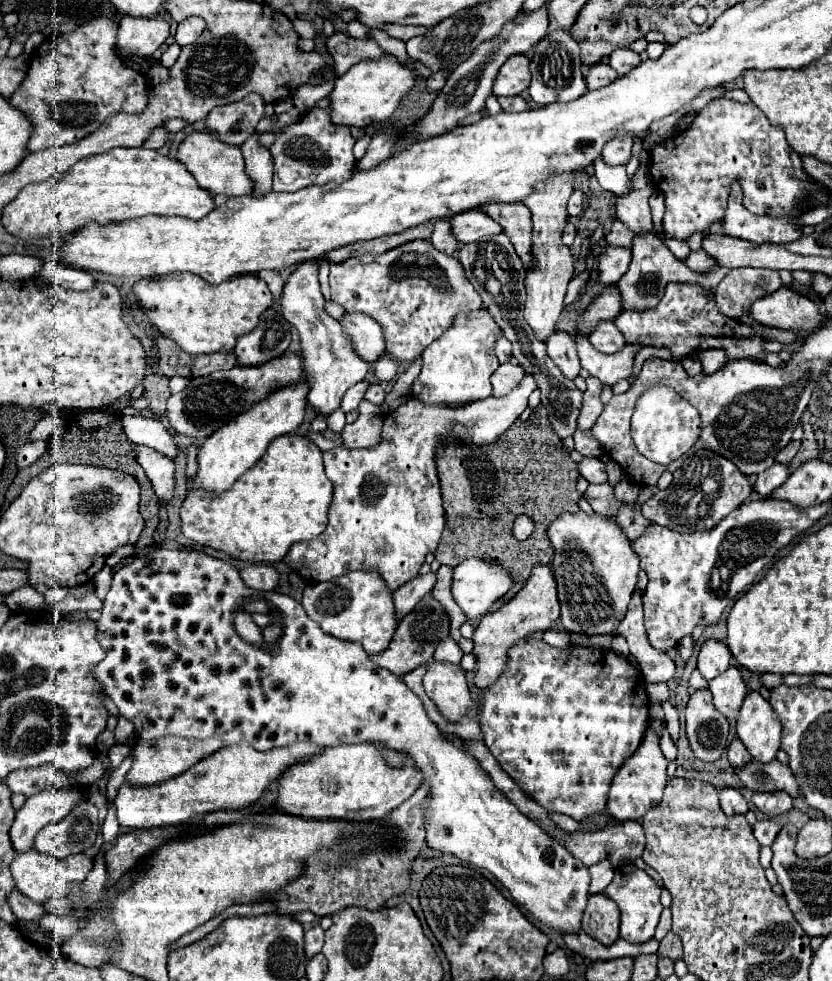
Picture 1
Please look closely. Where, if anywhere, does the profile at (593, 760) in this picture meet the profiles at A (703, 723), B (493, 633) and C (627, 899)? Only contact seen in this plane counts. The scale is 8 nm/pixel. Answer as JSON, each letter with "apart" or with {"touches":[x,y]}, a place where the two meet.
{"A":"apart","B":{"touches":[507,659]},"C":"apart"}

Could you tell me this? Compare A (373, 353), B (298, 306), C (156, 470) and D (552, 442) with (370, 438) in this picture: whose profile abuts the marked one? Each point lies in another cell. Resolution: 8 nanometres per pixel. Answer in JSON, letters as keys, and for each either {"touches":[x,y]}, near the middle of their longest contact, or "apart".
{"A":"apart","B":"apart","C":"apart","D":"apart"}

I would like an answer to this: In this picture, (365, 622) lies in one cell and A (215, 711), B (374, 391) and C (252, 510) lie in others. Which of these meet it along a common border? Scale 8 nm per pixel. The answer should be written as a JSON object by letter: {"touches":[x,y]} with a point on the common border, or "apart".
{"A":{"touches":[328,633]},"B":"apart","C":"apart"}

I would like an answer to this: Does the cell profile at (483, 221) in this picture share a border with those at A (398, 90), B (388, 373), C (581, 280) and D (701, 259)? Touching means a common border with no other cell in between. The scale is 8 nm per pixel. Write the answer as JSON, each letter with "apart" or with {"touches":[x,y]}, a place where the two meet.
{"A":"apart","B":"apart","C":"apart","D":"apart"}

